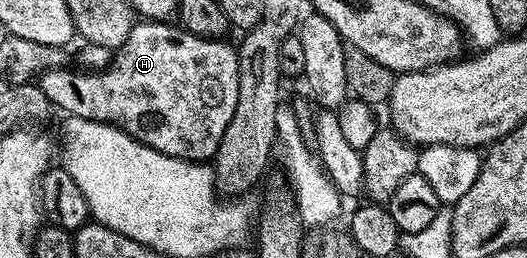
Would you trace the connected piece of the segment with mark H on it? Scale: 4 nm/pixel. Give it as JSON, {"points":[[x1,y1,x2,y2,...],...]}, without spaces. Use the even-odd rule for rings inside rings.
{"points":[[133,22,130,29,130,41,125,41,122,55,118,61,112,61,107,70,71,75,68,69,53,69,39,76,38,86,42,93,57,108,64,110,65,116,73,115,83,119,93,119,99,123,119,125,125,133,137,139,147,147,158,149,158,153,166,153,170,157,186,159,190,163,208,161,215,156,218,145,222,141,222,133,226,133,226,125,230,125,230,117,234,117,234,109,238,109,238,61,237,48,232,47,223,38,203,39,191,35,179,25,171,22]]}

